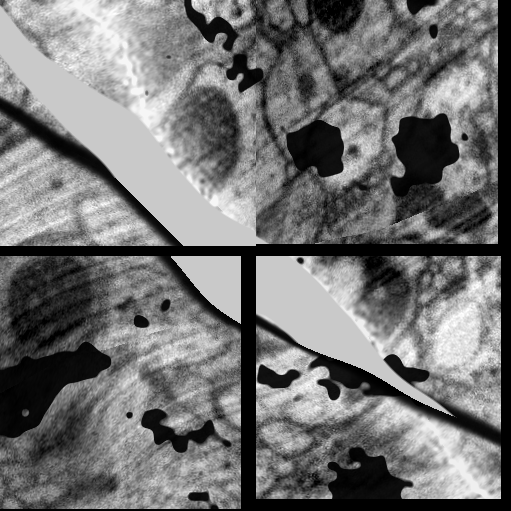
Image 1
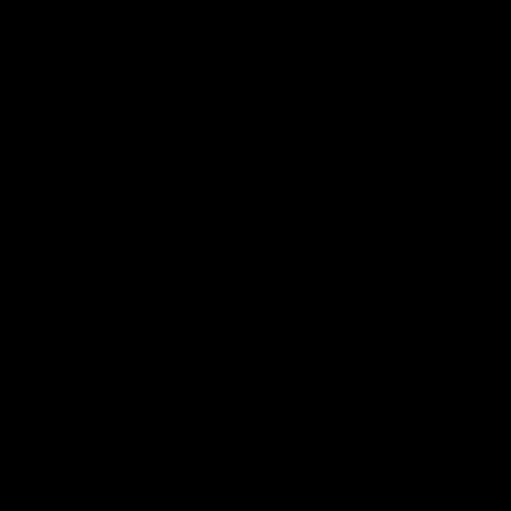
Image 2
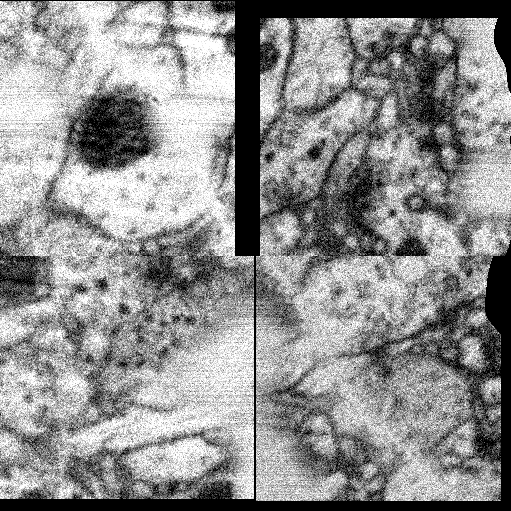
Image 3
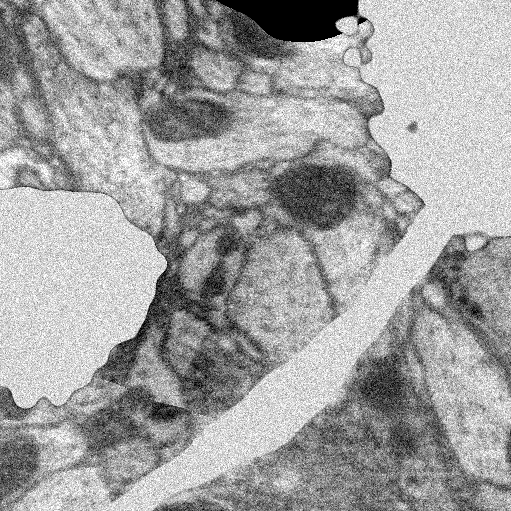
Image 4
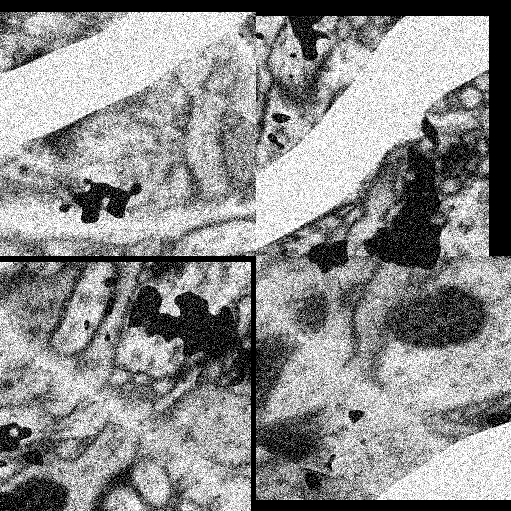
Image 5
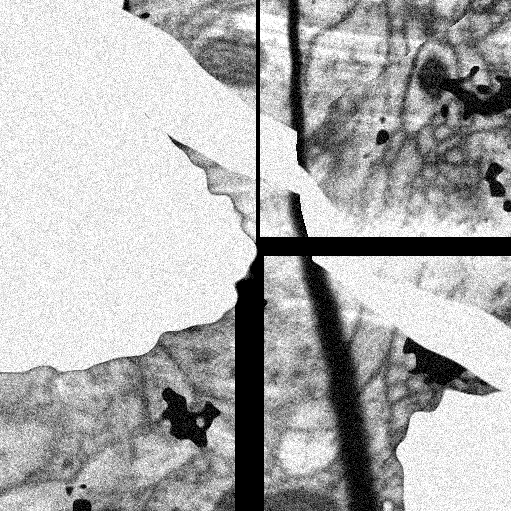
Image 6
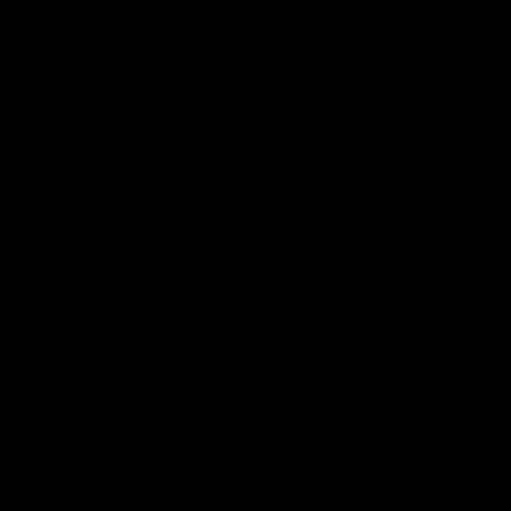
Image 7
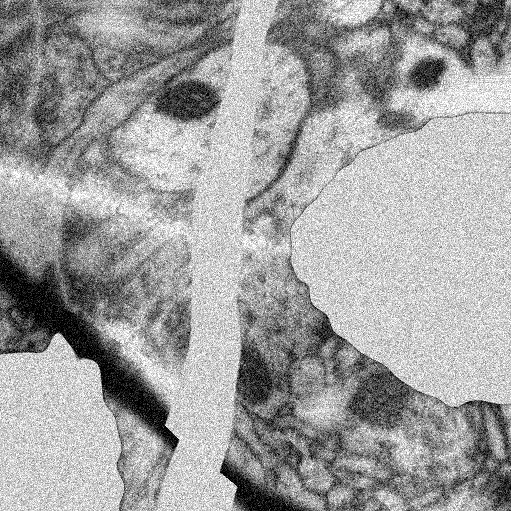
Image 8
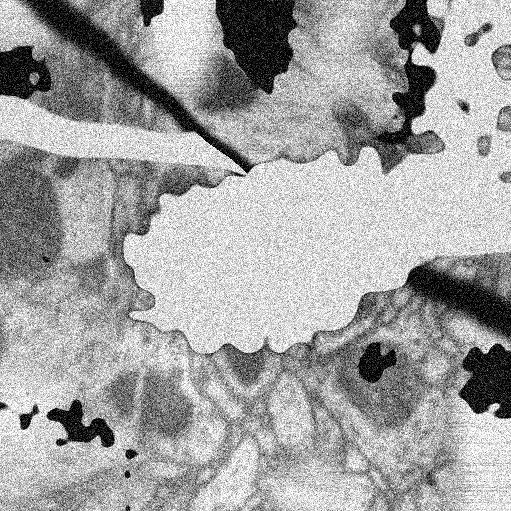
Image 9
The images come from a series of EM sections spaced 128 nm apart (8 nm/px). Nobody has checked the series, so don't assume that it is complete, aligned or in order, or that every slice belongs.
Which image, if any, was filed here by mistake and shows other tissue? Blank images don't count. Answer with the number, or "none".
4

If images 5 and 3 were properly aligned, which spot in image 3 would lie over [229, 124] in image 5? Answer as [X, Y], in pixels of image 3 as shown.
[122, 345]

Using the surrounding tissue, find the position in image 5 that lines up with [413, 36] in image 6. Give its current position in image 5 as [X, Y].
[359, 25]

